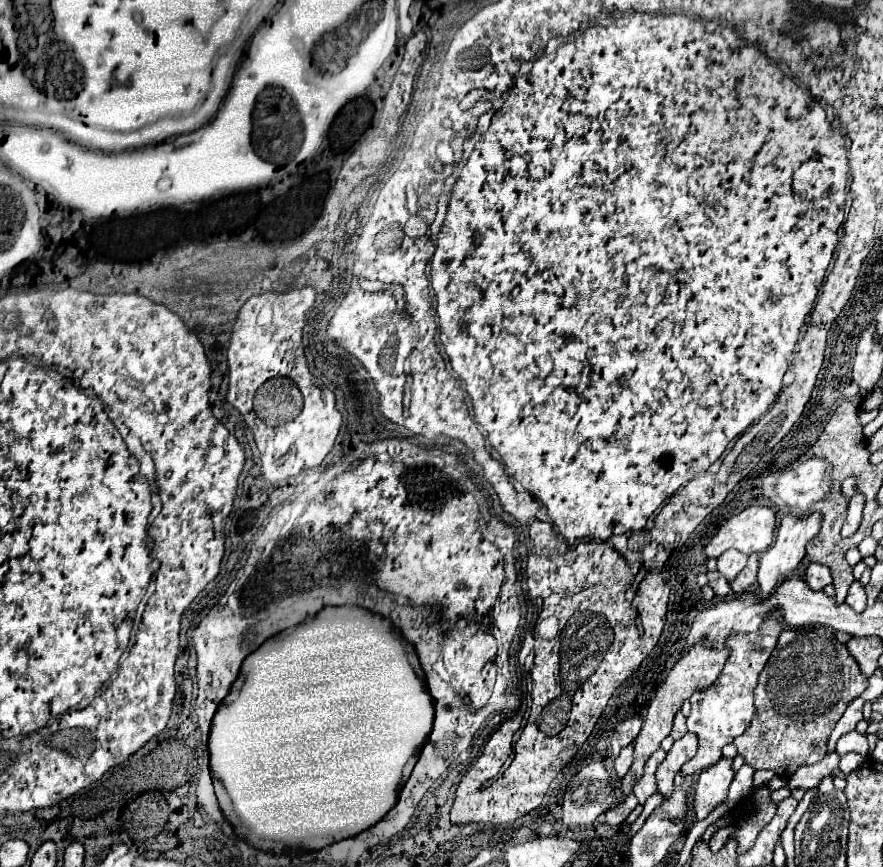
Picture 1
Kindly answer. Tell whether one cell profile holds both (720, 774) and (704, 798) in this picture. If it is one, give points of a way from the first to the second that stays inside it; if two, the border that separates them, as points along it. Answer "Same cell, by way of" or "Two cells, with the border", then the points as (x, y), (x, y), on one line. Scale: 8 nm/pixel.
Same cell, by way of (713, 786)

